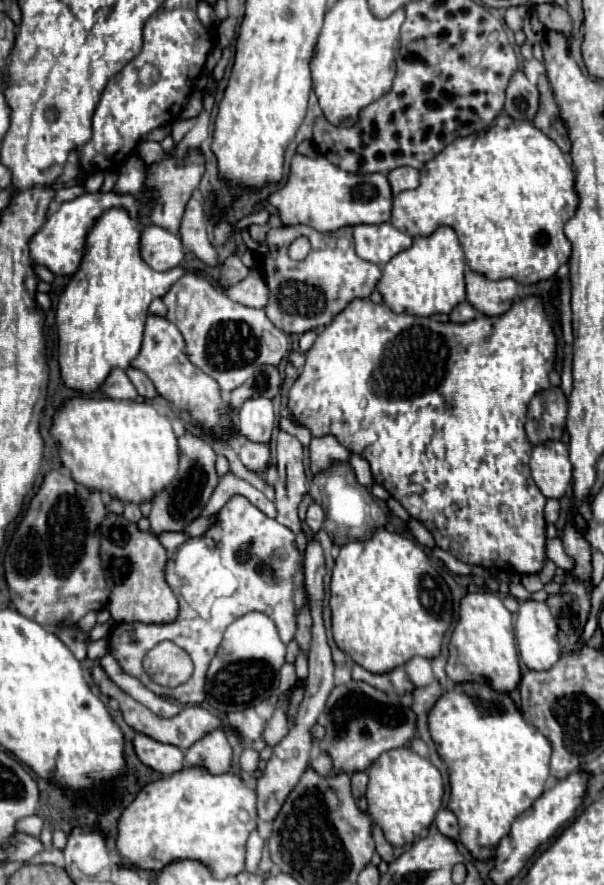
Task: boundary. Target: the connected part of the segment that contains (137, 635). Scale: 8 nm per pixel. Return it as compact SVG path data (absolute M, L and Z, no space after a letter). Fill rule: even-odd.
M233 496L217 514L217 522L201 538L189 538L181 544L167 562L167 582L179 600L179 616L171 624L115 624L109 634L109 652L119 662L121 670L143 682L151 692L165 698L175 698L183 704L201 704L205 700L205 672L215 656L225 628L247 612L267 614L283 640L289 644L295 638L295 616L309 604L301 554L295 544L295 534L265 516L247 498ZM161 640L171 640L181 646L193 660L193 676L177 686L165 688L155 684L143 670L145 654Z

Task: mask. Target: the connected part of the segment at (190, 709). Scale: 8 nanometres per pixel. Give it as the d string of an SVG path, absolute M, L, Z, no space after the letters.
M103 668L91 670L91 674L93 674L93 678L95 678L95 682L99 684L99 688L101 688L103 694L107 694L109 698L117 698L117 700L119 700L119 708L121 708L121 712L123 712L125 722L127 722L131 728L135 728L137 732L151 736L153 740L159 740L159 742L165 742L165 744L173 744L173 746L179 746L181 750L187 750L191 744L195 744L197 740L201 740L205 734L209 734L209 732L213 732L213 730L225 730L225 728L227 728L219 716L211 714L209 710L205 710L205 708L201 708L201 706L185 706L185 708L183 708L177 716L173 716L173 718L159 718L159 716L155 716L149 708L145 708L143 704L139 704L137 700L133 700L127 692L123 692L123 690L105 674Z

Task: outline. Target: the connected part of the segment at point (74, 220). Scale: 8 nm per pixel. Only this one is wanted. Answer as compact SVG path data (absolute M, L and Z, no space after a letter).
M97 192L97 194L81 194L75 200L63 202L61 208L53 214L47 216L47 222L43 224L43 228L31 238L29 248L31 248L31 258L35 264L47 266L53 274L59 276L71 276L77 272L77 268L81 266L81 260L85 256L85 244L87 244L87 234L91 230L91 226L97 222L97 218L111 210L111 208L123 208L127 210L131 216L139 216L139 200L137 196L131 194L117 194L117 192Z

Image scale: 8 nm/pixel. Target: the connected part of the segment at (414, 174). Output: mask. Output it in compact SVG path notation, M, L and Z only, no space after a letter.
M401 166L401 168L395 168L393 172L389 172L389 184L391 184L391 190L393 194L401 194L403 190L409 190L409 188L417 188L419 186L419 170L415 168L409 168L409 166Z

